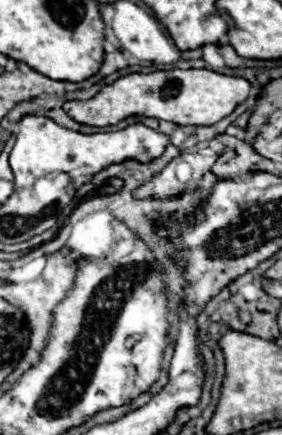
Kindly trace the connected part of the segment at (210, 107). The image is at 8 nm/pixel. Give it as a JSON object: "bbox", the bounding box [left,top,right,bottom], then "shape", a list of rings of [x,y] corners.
{"bbox":[64,69,250,127],"shape":[[[168,69],[154,71],[148,75],[132,73],[120,77],[112,85],[102,87],[98,95],[88,101],[66,101],[64,111],[82,125],[108,127],[116,125],[126,117],[154,117],[176,125],[198,125],[208,127],[230,115],[250,91],[250,83],[240,77],[220,75],[210,69]]]}

